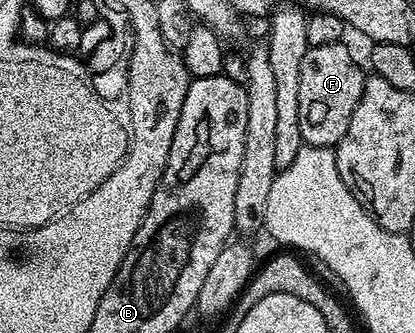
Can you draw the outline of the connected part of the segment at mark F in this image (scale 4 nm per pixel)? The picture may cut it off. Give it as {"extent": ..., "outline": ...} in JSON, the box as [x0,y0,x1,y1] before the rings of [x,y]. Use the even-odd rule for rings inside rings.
{"extent":[297,42,365,148],"outline":[[[340,42],[329,46],[310,46],[301,61],[301,91],[297,106],[304,144],[334,148],[349,130],[349,118],[353,118],[353,110],[357,110],[357,102],[361,102],[365,72],[359,69],[358,62],[351,57],[345,45]]]}

